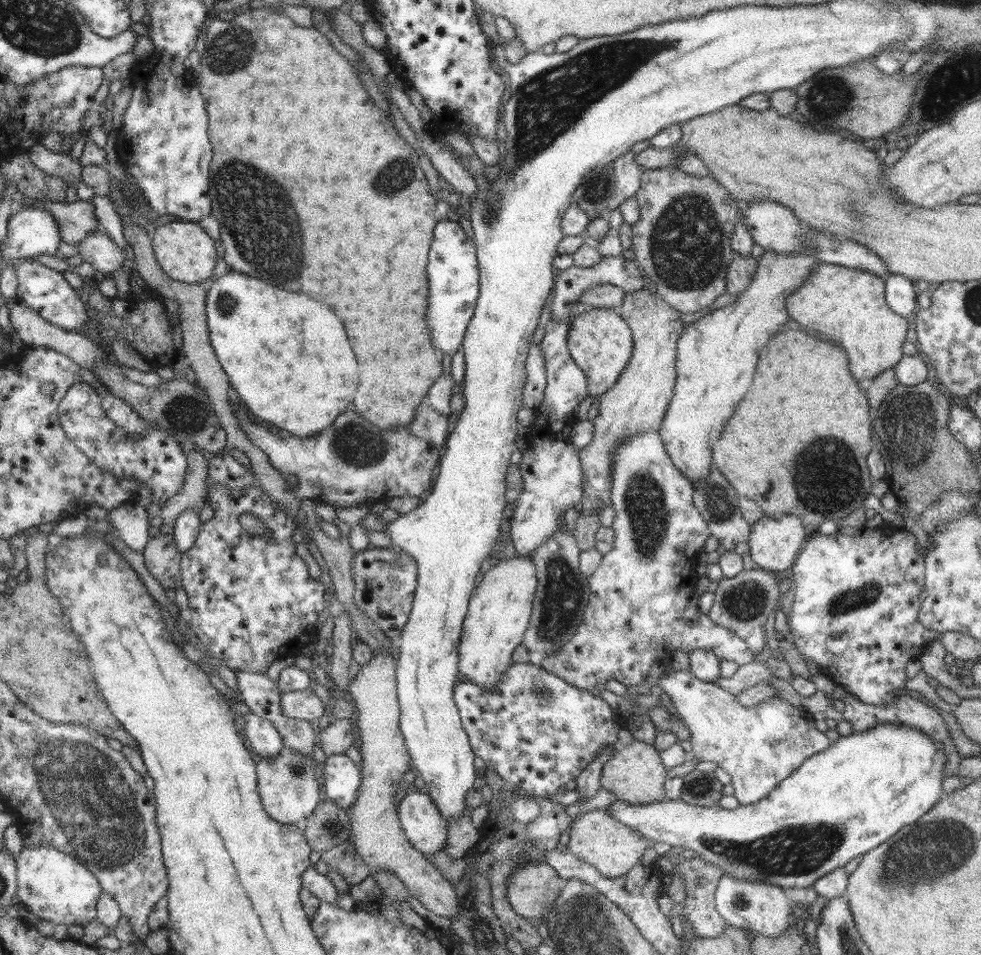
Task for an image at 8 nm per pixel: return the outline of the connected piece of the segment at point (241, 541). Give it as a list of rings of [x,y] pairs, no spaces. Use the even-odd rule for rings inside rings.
[[[216,483],[207,489],[207,504],[210,504],[214,509],[214,516],[205,523],[201,523],[199,535],[196,537],[196,542],[191,549],[181,554],[181,585],[184,588],[185,594],[188,595],[188,610],[185,615],[187,617],[188,626],[194,632],[200,643],[204,645],[214,657],[222,660],[234,672],[250,672],[267,674],[269,668],[276,664],[280,665],[280,659],[287,657],[294,658],[304,652],[308,645],[316,644],[318,639],[318,629],[316,621],[319,614],[323,612],[325,607],[325,585],[320,581],[311,579],[308,574],[308,567],[302,557],[296,553],[295,542],[292,540],[294,530],[298,528],[295,518],[290,513],[285,513],[278,505],[274,504],[271,496],[258,484],[250,485],[243,493],[231,493],[226,485]],[[244,513],[250,513],[256,518],[259,518],[262,525],[270,530],[271,536],[257,536],[250,534],[240,523],[239,516]]]

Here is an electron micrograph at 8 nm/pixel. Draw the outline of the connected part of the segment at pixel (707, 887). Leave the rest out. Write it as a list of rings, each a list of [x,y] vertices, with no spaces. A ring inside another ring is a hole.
[[[697,856],[692,859],[682,858],[676,866],[674,865],[673,872],[685,880],[686,898],[683,900],[683,906],[680,906],[679,911],[685,912],[683,918],[687,918],[687,922],[691,924],[691,935],[716,938],[728,925],[716,910],[714,902],[717,884],[723,875],[722,870],[716,864],[710,864]]]

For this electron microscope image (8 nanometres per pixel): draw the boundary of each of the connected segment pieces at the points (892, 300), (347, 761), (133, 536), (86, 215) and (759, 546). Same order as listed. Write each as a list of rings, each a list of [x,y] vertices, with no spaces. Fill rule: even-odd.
[[[899,274],[890,275],[885,281],[885,301],[896,314],[906,317],[912,314],[918,303],[916,302],[916,283]]]
[[[345,753],[333,754],[323,762],[323,781],[321,781],[324,799],[349,810],[357,799],[362,782],[360,769]]]
[[[126,502],[121,504],[118,508],[113,508],[108,510],[110,513],[105,518],[110,520],[113,526],[113,532],[118,535],[132,550],[142,553],[145,549],[148,539],[151,537],[148,533],[149,525],[149,515],[141,505],[134,502]]]
[[[18,192],[12,195],[12,199],[19,202],[22,208],[47,210],[56,219],[61,240],[70,245],[82,243],[91,232],[100,228],[90,200],[79,199],[72,203],[40,201],[28,199]]]
[[[764,515],[760,520],[751,524],[749,534],[748,563],[751,566],[772,571],[780,576],[783,570],[788,570],[796,560],[800,549],[805,544],[809,529],[803,524],[802,519],[794,515],[782,515],[780,518]]]

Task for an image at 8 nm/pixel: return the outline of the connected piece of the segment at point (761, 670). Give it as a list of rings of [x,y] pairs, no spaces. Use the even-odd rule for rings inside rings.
[[[756,660],[749,664],[740,665],[731,678],[722,678],[720,676],[713,680],[713,683],[728,692],[737,694],[754,686],[756,683],[762,681],[770,682],[770,678],[773,678],[770,669],[764,665],[764,662]]]

